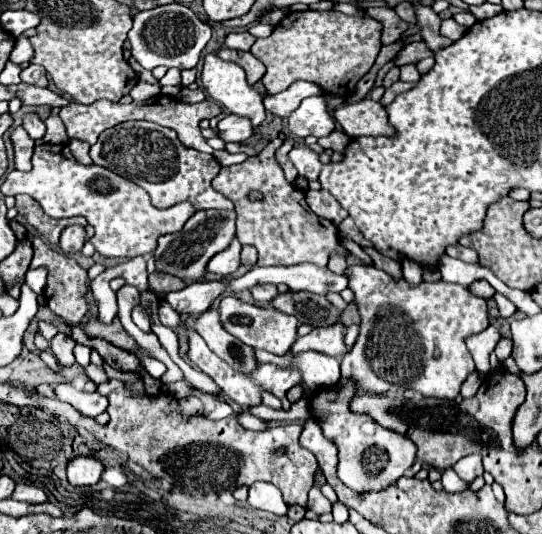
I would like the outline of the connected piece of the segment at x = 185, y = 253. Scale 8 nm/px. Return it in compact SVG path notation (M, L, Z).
M202 210L196 212L180 232L176 234L164 234L158 240L158 246L154 250L154 260L158 266L158 272L166 272L172 276L178 276L182 280L186 278L200 278L202 272L206 272L208 260L228 248L236 234L236 212L234 210Z

